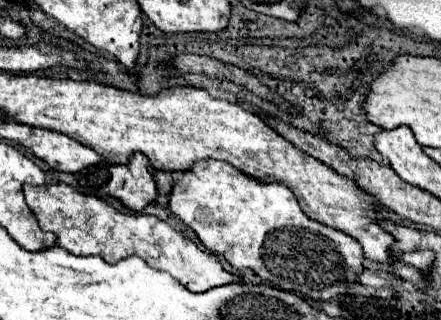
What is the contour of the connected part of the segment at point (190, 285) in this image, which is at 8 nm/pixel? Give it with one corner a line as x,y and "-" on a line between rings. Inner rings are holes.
64,183
44,187
24,185
24,195
40,227
44,231
52,231
58,237
58,245
74,255
98,255
106,263
116,263
124,257
138,255
150,267
168,271
174,279
178,279
186,289
194,293
204,293
212,287
242,281
242,277
224,271
214,253
208,253
196,247
192,241
186,241
186,237
178,229
172,229
168,223
160,221
154,215
120,213
104,203
104,199
82,195

